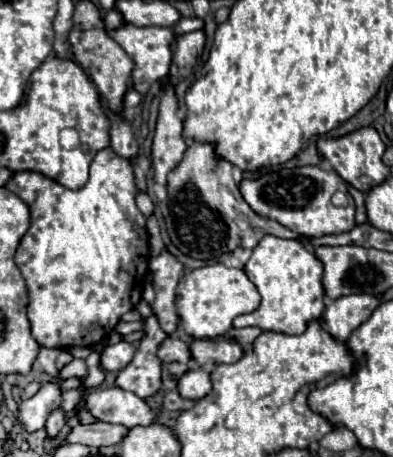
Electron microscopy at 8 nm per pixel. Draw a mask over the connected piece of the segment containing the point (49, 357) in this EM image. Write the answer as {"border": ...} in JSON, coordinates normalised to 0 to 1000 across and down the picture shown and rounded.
{"border":[[[107,764],[102,777],[97,777],[97,794],[112,803],[112,812],[132,825],[137,838],[153,838],[153,834],[158,834],[153,821],[148,821],[148,807],[142,807],[142,799],[137,799],[148,772],[153,772],[148,764]]]}

